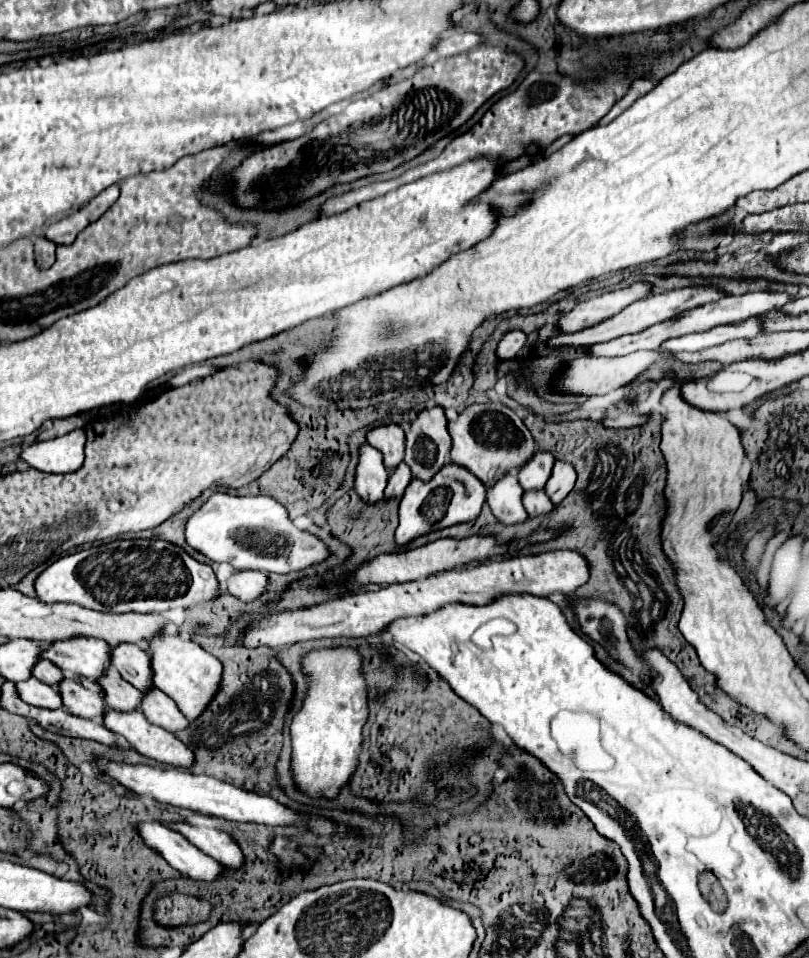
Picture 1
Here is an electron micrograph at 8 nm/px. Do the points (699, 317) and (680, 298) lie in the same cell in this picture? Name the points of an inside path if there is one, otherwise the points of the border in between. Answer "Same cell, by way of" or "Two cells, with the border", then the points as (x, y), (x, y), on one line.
Two cells, with the border (638, 333), (657, 323), (678, 317), (681, 313), (689, 311), (689, 309), (695, 309), (695, 307), (718, 301), (726, 296)

